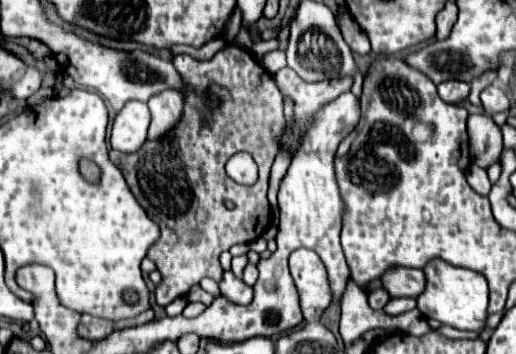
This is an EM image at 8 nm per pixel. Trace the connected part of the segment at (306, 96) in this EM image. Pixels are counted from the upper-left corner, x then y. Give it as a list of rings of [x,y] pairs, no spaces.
[[[285,67],[275,75],[275,83],[281,89],[281,93],[289,95],[295,101],[295,129],[291,133],[283,133],[281,137],[281,147],[291,145],[295,149],[309,127],[309,121],[313,113],[319,109],[319,105],[329,103],[337,99],[341,93],[349,91],[353,85],[353,77],[339,77],[339,79],[325,79],[319,83],[307,83],[293,69]]]

